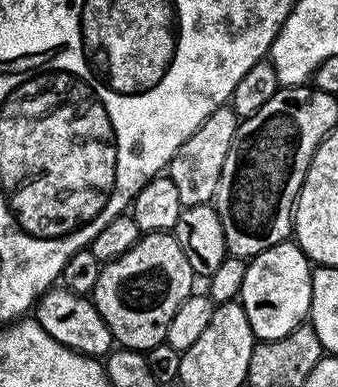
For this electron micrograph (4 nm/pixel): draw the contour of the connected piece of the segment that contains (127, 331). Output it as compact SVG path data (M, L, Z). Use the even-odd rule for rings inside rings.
M145 233L141 236L138 243L134 243L134 247L130 247L130 251L126 251L124 255L116 261L106 261L101 264L100 274L98 275L98 283L94 283L94 291L90 294L90 299L96 305L98 315L102 315L102 319L106 323L106 327L110 327L112 332L112 340L117 346L126 349L138 349L146 351L150 347L158 347L165 344L168 340L168 328L170 327L170 319L174 319L174 311L178 311L178 307L182 307L182 303L186 298L191 297L194 292L194 274L190 267L190 262L186 259L186 254L182 252L182 247L178 243L178 239L172 233Z

